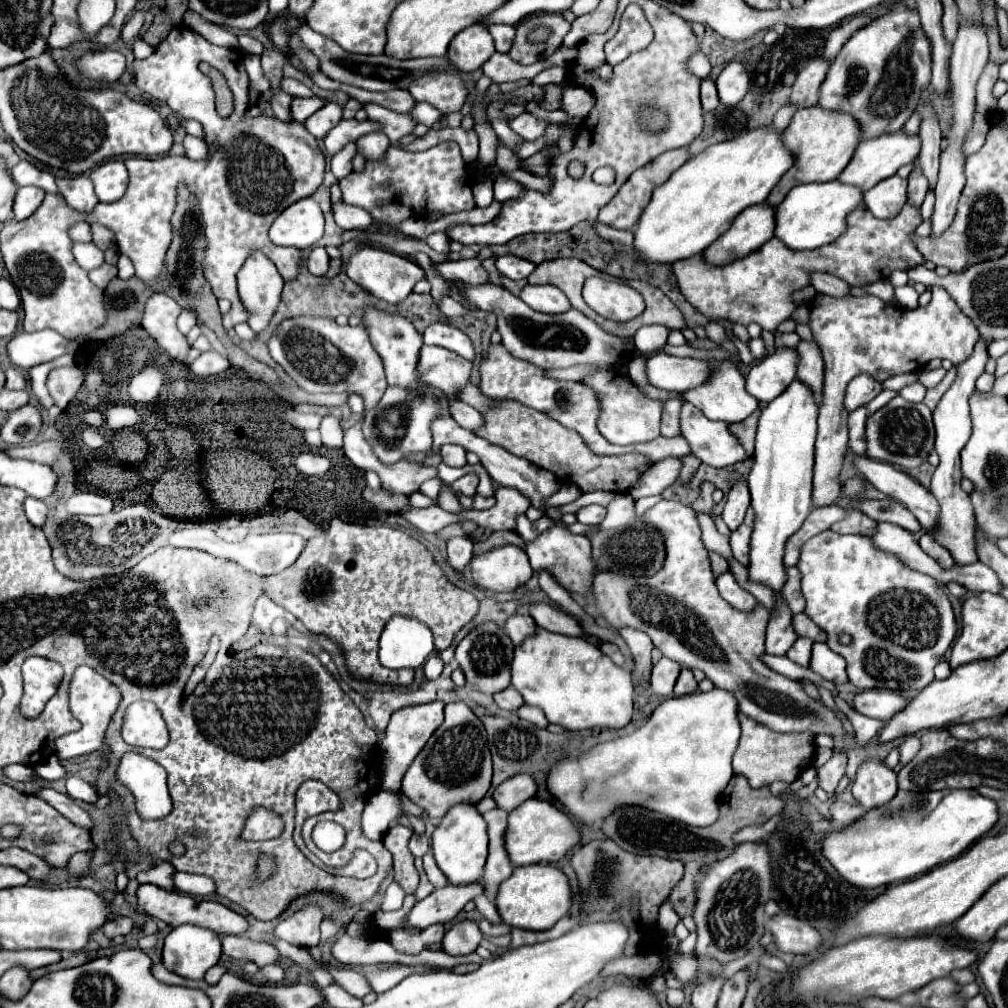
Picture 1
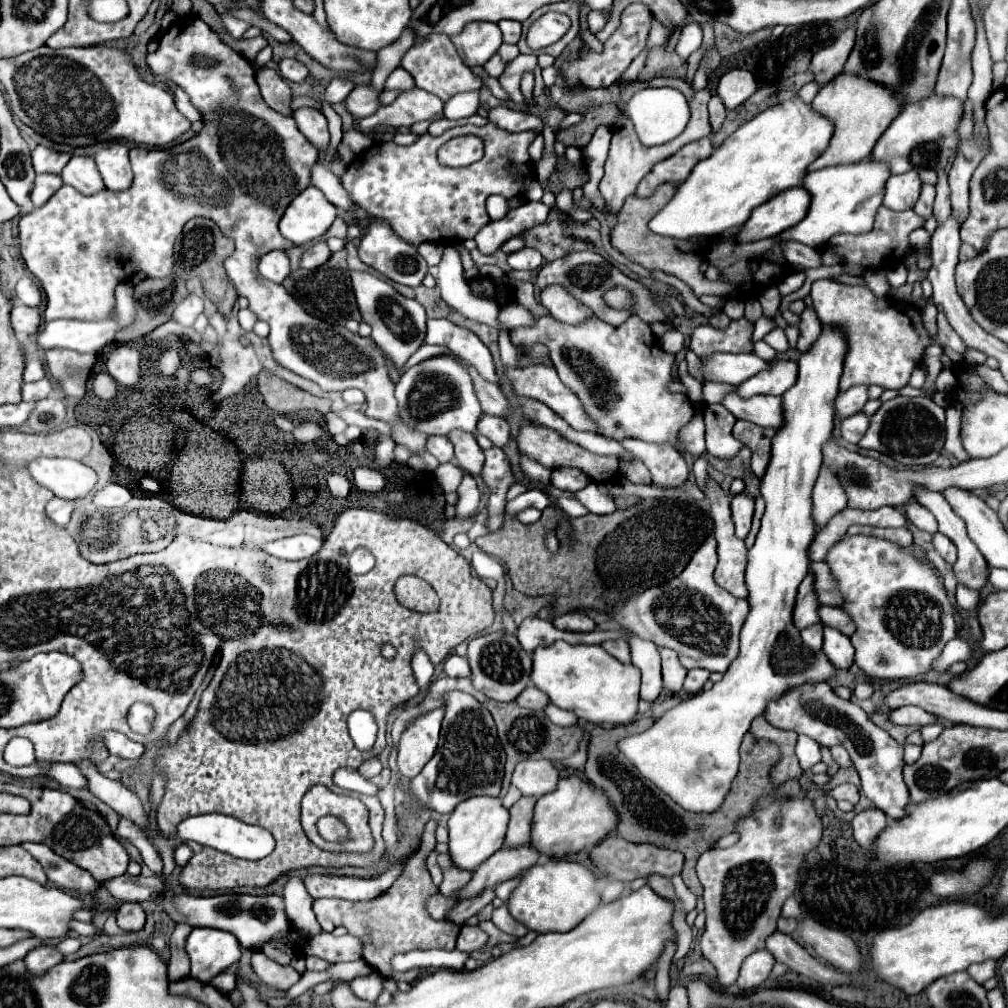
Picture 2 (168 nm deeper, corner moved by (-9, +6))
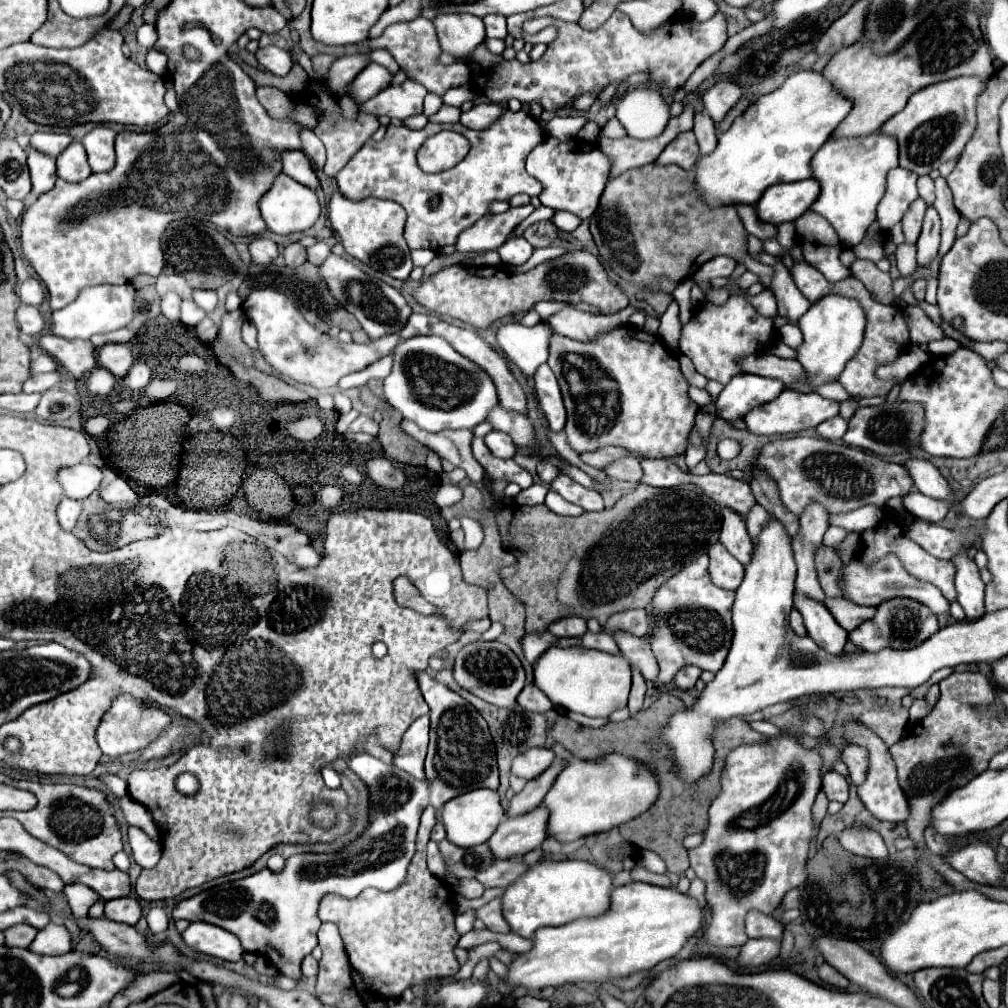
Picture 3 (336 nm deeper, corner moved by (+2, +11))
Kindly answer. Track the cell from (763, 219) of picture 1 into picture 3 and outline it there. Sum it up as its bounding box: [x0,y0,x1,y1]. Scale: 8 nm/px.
[756,178,818,224]

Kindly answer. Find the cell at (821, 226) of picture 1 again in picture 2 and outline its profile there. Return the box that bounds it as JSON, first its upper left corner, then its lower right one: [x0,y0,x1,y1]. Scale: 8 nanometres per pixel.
[779,157,891,249]

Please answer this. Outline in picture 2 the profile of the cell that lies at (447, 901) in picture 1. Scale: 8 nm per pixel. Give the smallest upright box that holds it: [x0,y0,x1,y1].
[455,843,541,901]

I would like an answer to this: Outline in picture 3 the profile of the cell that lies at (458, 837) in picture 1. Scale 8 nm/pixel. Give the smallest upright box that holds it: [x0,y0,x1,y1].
[442,788,504,848]

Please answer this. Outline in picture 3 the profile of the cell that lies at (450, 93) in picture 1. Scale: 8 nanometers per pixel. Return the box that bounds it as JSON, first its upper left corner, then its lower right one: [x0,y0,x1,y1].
[368,16,470,96]

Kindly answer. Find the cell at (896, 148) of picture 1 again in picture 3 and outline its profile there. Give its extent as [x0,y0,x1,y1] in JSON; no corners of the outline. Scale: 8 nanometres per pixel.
[878,78,986,174]

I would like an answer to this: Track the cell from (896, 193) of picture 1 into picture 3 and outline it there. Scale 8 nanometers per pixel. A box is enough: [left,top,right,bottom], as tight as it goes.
[878,166,918,230]

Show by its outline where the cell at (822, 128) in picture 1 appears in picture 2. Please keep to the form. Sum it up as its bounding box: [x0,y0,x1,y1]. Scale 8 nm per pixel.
[809,71,903,171]

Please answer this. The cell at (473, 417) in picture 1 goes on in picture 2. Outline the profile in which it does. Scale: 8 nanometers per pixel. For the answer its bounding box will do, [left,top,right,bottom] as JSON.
[477,415,511,449]

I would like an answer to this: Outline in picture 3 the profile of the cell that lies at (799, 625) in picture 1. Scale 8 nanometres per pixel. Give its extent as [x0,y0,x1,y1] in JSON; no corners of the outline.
[824,598,872,632]

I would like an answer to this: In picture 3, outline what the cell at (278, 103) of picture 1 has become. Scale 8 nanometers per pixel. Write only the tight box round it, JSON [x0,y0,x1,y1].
[300,128,326,170]

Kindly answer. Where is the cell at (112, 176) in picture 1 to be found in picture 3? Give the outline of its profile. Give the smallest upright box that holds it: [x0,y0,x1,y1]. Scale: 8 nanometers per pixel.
[82,126,116,174]

